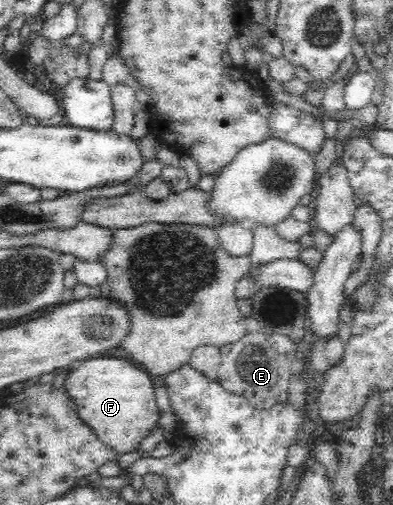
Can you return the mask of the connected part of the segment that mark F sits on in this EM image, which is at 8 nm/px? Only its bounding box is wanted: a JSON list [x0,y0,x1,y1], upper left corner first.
[63,355,160,455]

